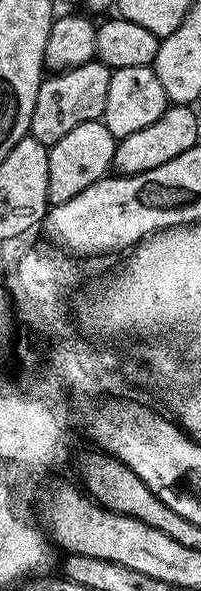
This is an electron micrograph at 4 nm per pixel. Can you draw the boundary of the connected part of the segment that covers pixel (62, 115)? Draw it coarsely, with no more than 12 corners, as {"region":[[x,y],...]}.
{"region":[[91,60],[48,75],[29,135],[61,142],[98,120],[112,69]]}

